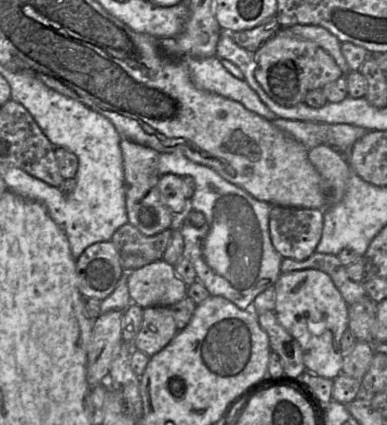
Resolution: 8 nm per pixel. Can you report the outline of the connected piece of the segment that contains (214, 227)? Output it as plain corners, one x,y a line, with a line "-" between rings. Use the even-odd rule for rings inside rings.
160,153
158,173
161,176
175,174
180,177
191,176
195,182
195,191
189,199
189,208
201,212
205,217
202,227
194,227
183,219
178,219
183,237
183,257
192,264
197,281
201,282
212,296
221,296
241,310
252,310
255,297
268,288
273,288
281,274
283,257
273,247
269,233
269,212
273,205
259,201
242,188
228,182
209,167
195,163
180,153

